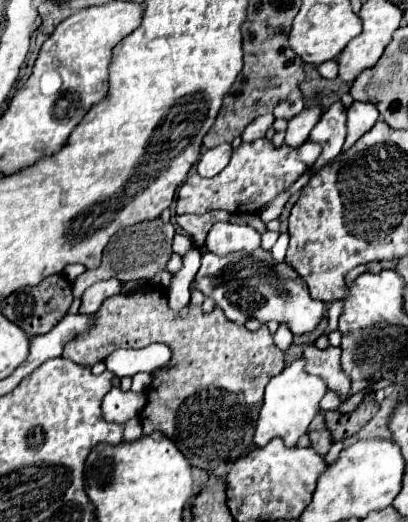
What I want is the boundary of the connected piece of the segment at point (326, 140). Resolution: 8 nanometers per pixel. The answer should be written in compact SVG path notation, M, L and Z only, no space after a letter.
M335 101L329 105L329 109L323 113L321 121L313 127L309 139L317 141L323 147L323 153L319 155L317 163L313 165L311 175L323 167L327 161L337 157L343 149L347 136L347 111L341 101Z

